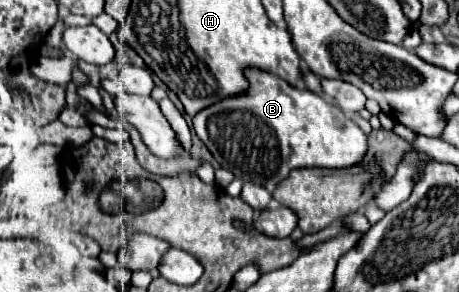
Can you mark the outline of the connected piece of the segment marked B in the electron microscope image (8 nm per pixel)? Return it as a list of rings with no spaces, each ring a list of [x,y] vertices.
[[[246,69],[246,77],[250,81],[248,93],[234,99],[218,101],[216,105],[206,107],[204,111],[192,117],[196,135],[224,169],[230,169],[236,177],[262,185],[272,193],[274,187],[290,173],[290,169],[298,167],[344,169],[358,165],[362,161],[368,149],[366,135],[338,107],[326,103],[322,97],[310,93],[308,89],[294,89],[280,77],[260,69]]]

